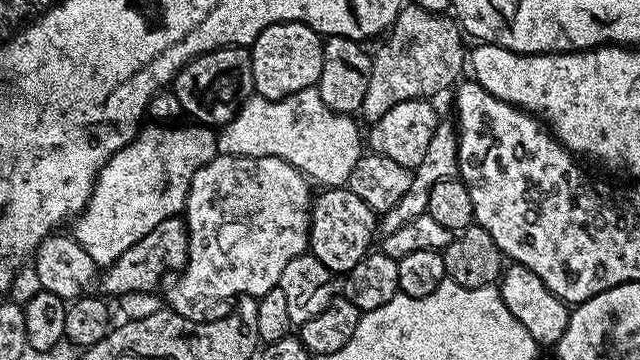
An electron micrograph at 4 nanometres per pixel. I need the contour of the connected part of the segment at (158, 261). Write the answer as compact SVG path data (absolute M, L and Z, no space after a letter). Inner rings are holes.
M169 216L164 222L160 222L160 226L156 226L156 230L144 234L144 238L140 238L140 242L128 246L128 250L124 250L124 254L120 254L120 258L115 264L105 265L101 269L100 284L102 280L103 288L101 291L107 297L111 296L110 298L117 298L133 292L154 292L162 279L165 281L171 274L182 271L187 258L186 221L178 216Z

